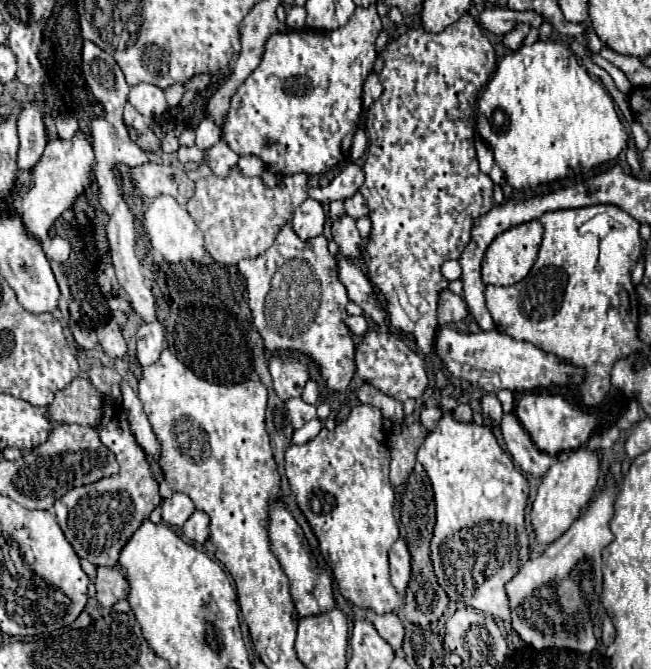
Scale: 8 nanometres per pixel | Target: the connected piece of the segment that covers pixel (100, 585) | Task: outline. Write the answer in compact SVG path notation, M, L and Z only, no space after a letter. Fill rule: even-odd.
M97 567L97 601L103 607L113 607L117 601L127 599L129 593L129 581L125 581L125 575L119 569L109 567Z

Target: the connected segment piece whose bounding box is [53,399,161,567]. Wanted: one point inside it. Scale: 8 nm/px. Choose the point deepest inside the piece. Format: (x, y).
(99, 518)

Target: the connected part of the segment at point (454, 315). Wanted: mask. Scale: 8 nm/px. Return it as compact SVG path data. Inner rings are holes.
M445 289L441 291L441 299L439 299L439 325L447 325L447 323L457 323L463 321L467 317L467 307L465 301L455 295L453 291Z

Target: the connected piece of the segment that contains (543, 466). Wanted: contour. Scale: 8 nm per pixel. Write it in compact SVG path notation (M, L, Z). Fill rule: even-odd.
M511 413L503 415L501 433L503 433L503 441L505 441L507 451L513 457L513 461L525 473L531 473L535 479L541 479L547 473L549 465L553 463L553 457L547 453L541 453L533 445L533 441L529 441L529 435L525 433L525 429L521 429L521 423Z

